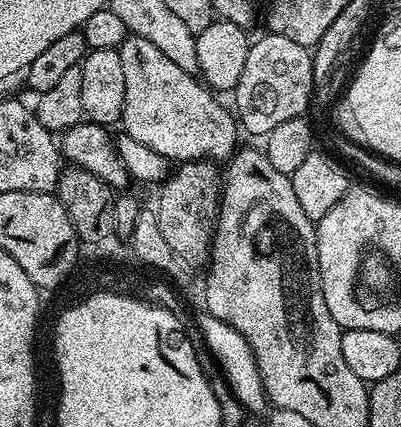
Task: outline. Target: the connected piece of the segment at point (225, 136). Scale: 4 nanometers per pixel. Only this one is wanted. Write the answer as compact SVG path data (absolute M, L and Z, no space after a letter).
M127 34L117 50L120 65L124 65L126 92L120 127L125 134L171 161L229 160L239 146L240 127L231 108L227 104L226 108L211 88L191 72L180 69L180 65L168 61L168 57L164 57L152 41L144 41L144 37Z

